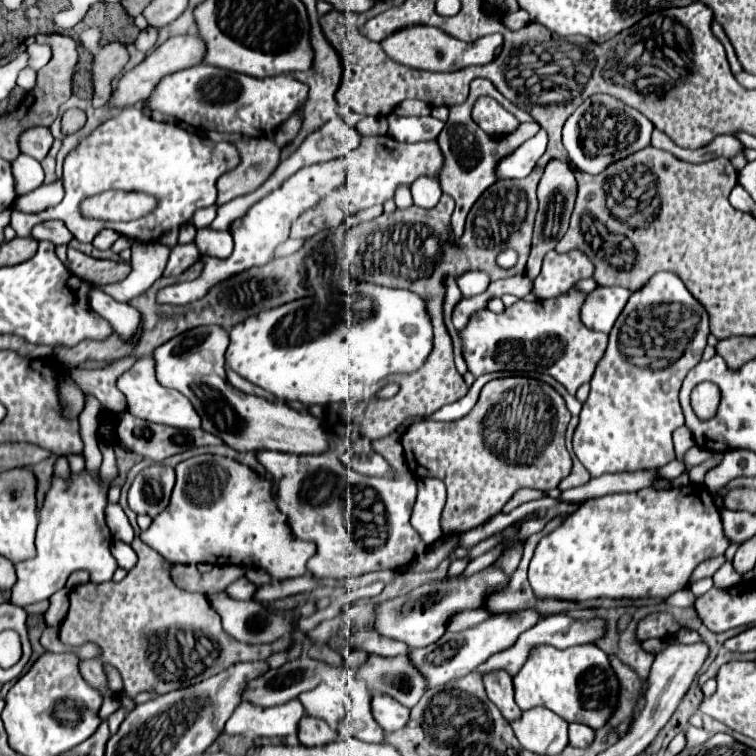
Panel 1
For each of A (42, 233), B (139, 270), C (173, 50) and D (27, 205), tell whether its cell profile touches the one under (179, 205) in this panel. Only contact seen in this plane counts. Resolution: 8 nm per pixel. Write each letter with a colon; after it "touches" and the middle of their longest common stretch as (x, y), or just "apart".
A: touches (54, 219)
B: touches (145, 242)
C: touches (129, 105)
D: touches (46, 208)

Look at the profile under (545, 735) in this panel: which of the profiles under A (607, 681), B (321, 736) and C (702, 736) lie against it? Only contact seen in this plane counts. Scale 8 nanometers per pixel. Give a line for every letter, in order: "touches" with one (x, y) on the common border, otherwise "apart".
A: touches (549, 710)
B: apart
C: apart

